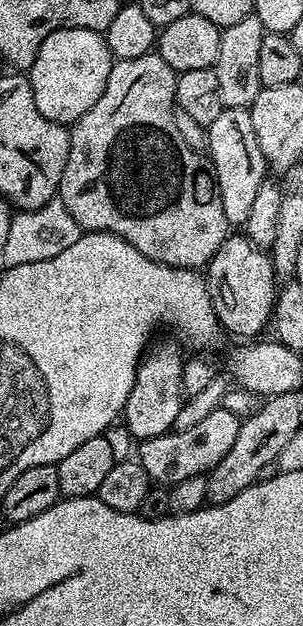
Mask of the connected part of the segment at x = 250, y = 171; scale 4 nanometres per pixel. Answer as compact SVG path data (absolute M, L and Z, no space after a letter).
M224 107L221 117L207 128L207 151L211 155L209 163L228 224L242 225L249 217L257 189L261 189L263 180L269 175L269 164L261 153L261 145L257 145L257 133L253 133L250 110L246 107Z

